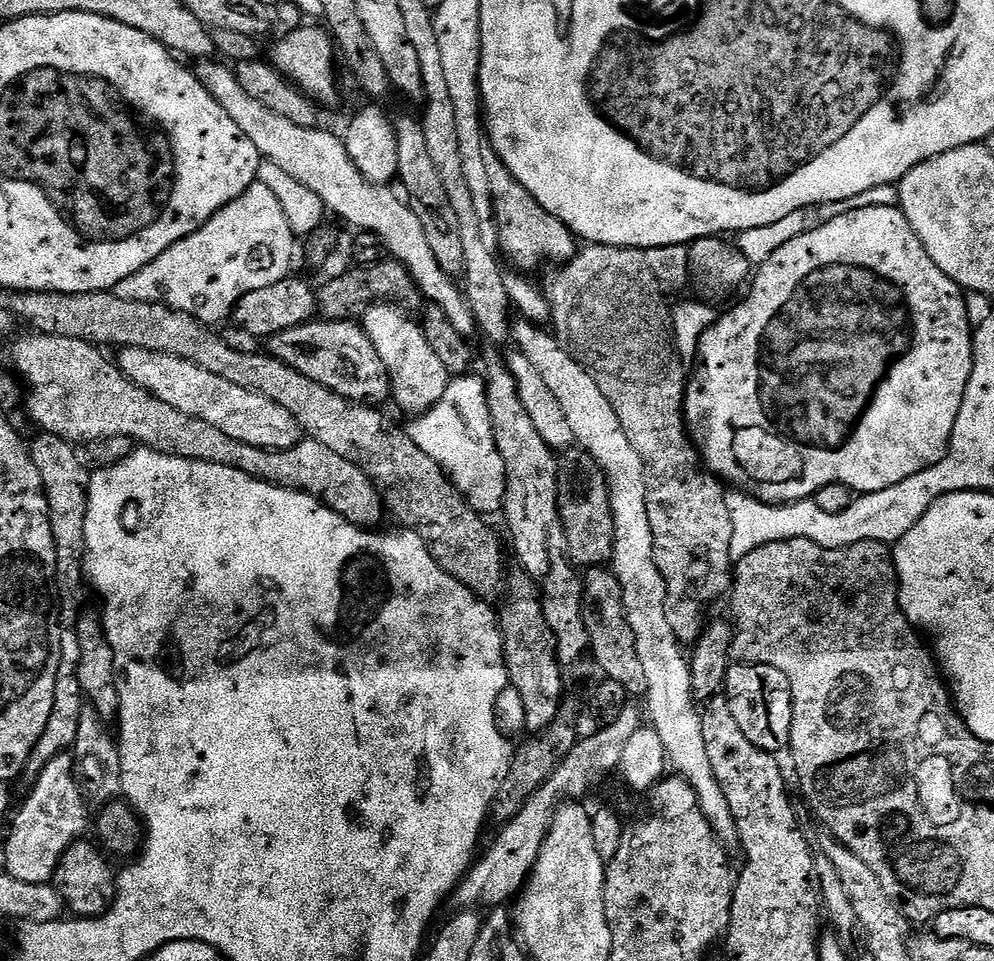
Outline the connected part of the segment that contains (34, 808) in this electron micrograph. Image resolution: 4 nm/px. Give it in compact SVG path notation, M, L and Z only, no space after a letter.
M71 751L59 752L43 770L40 771L38 779L35 781L36 784L32 788L32 793L24 800L24 805L15 809L14 815L10 820L10 827L7 829L8 841L3 841L3 848L6 850L6 871L8 875L18 878L18 882L34 882L35 884L47 884L55 877L56 871L58 870L58 862L62 862L62 856L66 854L66 850L70 850L70 846L76 843L77 840L81 839L85 835L84 831L89 831L90 828L90 816L88 820L88 807L90 807L89 801L86 799L83 792L80 790L79 784L76 782L76 773L74 771L74 765L72 762Z

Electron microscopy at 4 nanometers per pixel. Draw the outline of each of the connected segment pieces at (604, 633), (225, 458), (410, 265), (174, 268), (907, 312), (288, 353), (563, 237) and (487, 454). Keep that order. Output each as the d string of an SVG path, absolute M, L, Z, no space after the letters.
M603 567L593 568L583 577L582 583L584 586L584 621L588 627L588 643L590 645L591 659L596 659L597 666L604 671L603 675L607 679L613 680L614 682L622 682L622 686L628 693L643 693L645 686L644 675L642 674L642 662L636 653L634 637L630 630L630 622L624 613L622 586L618 582L615 572L605 570Z
M27 334L21 340L13 339L12 364L15 375L21 381L28 380L32 387L32 416L36 419L37 429L49 432L55 436L71 442L73 445L84 444L94 438L130 438L137 445L152 448L162 454L170 454L187 460L210 462L218 466L226 466L238 470L255 480L273 484L279 488L293 488L295 492L307 492L321 500L328 508L333 508L342 518L352 524L361 526L376 526L382 513L382 501L375 484L354 462L346 462L346 458L334 454L334 450L322 446L322 442L302 438L294 446L284 449L283 452L273 448L249 448L247 444L238 442L234 438L226 438L222 430L210 426L210 422L202 422L190 414L182 414L174 406L166 406L162 398L153 392L140 388L133 380L129 380L119 363L107 360L101 349L94 344L87 344L78 338L62 338L61 336L41 336Z
M205 58L195 65L196 77L210 90L210 94L238 122L238 126L254 142L261 157L274 166L282 166L290 178L302 182L309 190L314 190L318 198L322 198L325 209L336 216L341 216L348 224L353 224L353 229L362 232L373 232L382 238L387 255L397 260L414 278L420 287L421 297L428 304L437 304L446 310L446 318L454 325L458 334L469 338L477 335L476 318L468 305L461 285L453 277L448 276L434 258L433 251L422 231L422 222L418 222L418 214L399 195L395 196L391 187L382 184L371 184L358 170L356 163L350 158L343 139L332 132L324 132L323 127L307 128L294 126L287 118L274 114L274 110L262 106L242 90L238 83L235 71L227 63L215 64L215 59Z
M257 182L237 200L218 210L194 234L174 242L154 262L118 282L114 291L123 300L165 304L193 315L204 324L220 326L246 294L262 290L262 286L274 286L274 282L289 275L295 244L297 237L292 235L278 198Z
M899 207L853 210L833 221L817 223L806 234L794 238L794 242L786 242L782 250L774 250L768 261L759 265L758 272L760 277L751 281L748 297L725 316L723 313L702 334L698 353L700 369L693 376L691 373L686 384L684 422L708 471L725 485L733 484L736 487L733 489L763 504L796 504L815 497L822 486L831 484L844 484L857 494L886 490L937 464L948 452L954 422L958 422L958 410L962 410L962 398L970 382L974 329L966 314L965 293L934 266Z
M313 319L307 324L299 324L282 334L271 337L271 355L275 356L286 366L292 367L298 374L321 383L322 386L336 391L342 398L352 400L356 404L380 406L382 402L391 397L392 379L388 376L388 370L382 358L378 356L378 350L374 348L374 342L364 332L363 327L356 320L325 320Z
M491 146L484 147L482 159L486 165L486 174L490 177L492 215L496 221L496 236L500 240L499 251L506 260L508 255L507 263L512 263L516 270L532 274L535 268L543 266L544 260L549 260L552 266L573 260L578 251L578 240L574 233L558 218L554 218L554 214L547 212L530 194L530 190L526 190L526 186L522 186L522 182L510 174L502 158L498 158Z
M465 374L449 379L446 394L428 412L419 413L412 425L407 425L407 431L413 442L418 446L418 450L423 450L425 454L430 454L438 466L442 466L444 471L451 476L456 488L468 505L477 510L484 508L503 509L504 495L506 494L506 466L500 457L500 451L494 438L494 430L490 422L490 410L488 409L488 389L485 381L480 380L473 374Z

